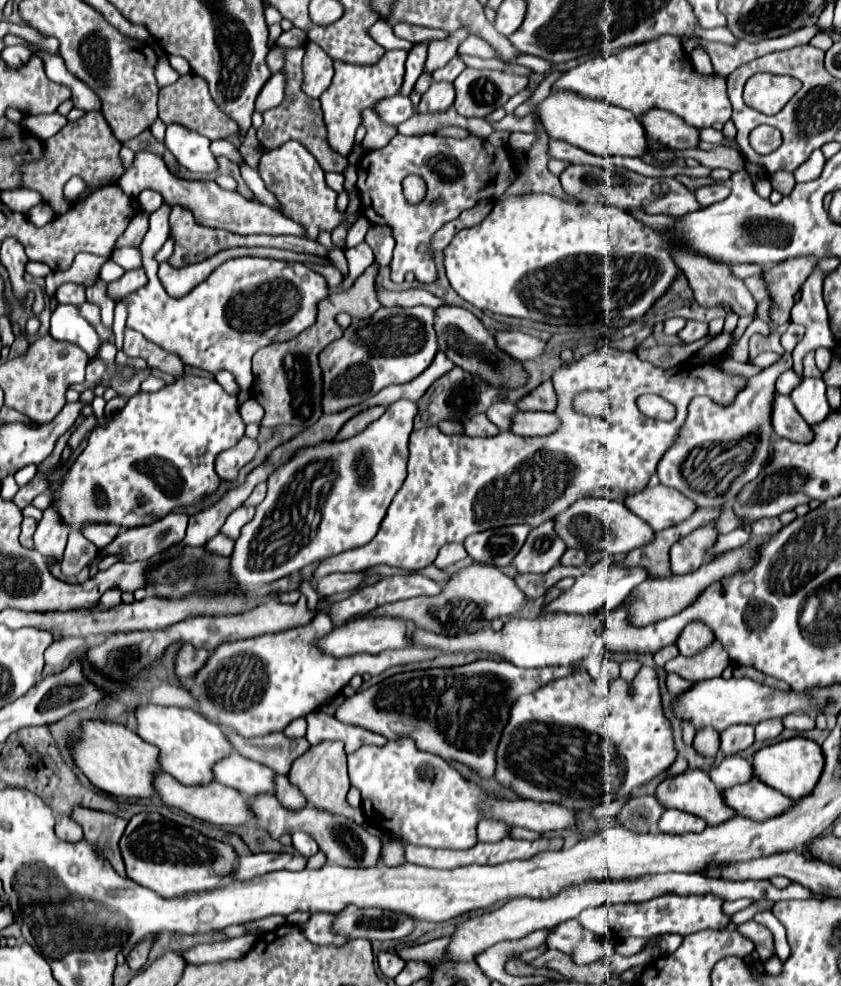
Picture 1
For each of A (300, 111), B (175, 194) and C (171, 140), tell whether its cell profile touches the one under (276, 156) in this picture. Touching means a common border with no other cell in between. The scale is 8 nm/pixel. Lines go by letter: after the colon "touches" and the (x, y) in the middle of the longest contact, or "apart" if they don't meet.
A: touches (304, 147)
B: touches (291, 219)
C: apart

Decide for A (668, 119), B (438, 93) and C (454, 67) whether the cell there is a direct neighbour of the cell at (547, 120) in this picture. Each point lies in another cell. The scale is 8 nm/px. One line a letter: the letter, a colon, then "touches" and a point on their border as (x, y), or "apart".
A: touches (643, 129)
B: apart
C: apart

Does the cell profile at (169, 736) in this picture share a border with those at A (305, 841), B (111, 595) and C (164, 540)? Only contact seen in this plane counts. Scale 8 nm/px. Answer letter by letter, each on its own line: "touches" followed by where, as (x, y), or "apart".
A: apart
B: apart
C: apart

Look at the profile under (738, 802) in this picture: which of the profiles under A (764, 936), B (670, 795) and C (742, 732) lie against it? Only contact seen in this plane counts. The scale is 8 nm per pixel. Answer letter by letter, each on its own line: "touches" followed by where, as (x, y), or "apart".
A: apart
B: touches (725, 803)
C: apart

